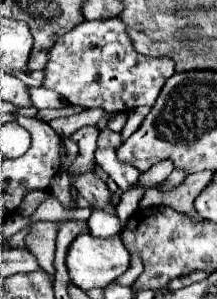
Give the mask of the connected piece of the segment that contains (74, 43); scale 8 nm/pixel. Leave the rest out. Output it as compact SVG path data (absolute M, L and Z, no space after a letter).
M105 18L81 22L57 40L49 50L43 86L59 92L73 106L129 112L137 106L153 106L169 76L173 76L173 60L167 56L151 58L135 52L125 32L125 24L119 18Z

